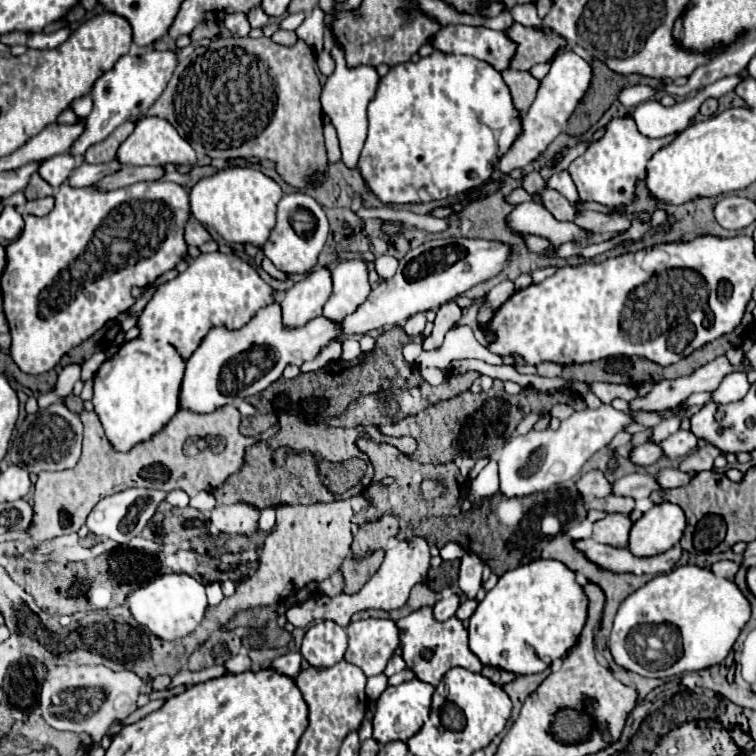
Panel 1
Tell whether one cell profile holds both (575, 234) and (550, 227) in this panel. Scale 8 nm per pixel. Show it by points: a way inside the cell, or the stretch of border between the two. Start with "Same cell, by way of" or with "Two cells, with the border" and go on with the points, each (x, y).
Same cell, by way of (564, 229)

